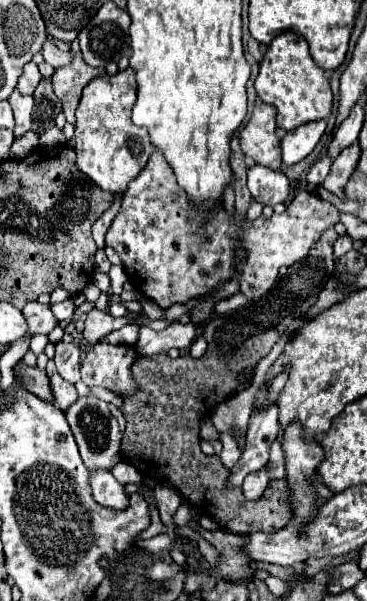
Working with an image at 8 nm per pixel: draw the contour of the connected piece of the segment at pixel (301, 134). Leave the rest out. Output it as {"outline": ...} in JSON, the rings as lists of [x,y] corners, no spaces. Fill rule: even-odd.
{"outline":[[[316,120],[288,132],[282,138],[282,162],[286,166],[292,166],[304,160],[320,142],[324,130],[326,130],[326,120]]]}

